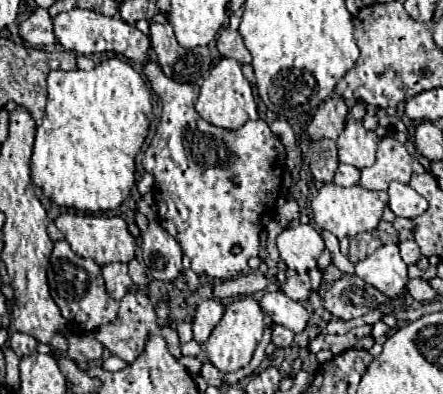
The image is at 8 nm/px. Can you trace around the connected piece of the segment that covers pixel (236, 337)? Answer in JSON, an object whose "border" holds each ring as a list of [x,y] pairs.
{"border":[[[252,296],[234,300],[232,304],[226,306],[222,320],[218,322],[218,326],[212,330],[210,338],[206,340],[208,360],[220,372],[234,372],[244,368],[250,362],[258,342],[262,340],[262,332],[264,332],[264,312],[260,308],[260,302],[254,300]]]}

